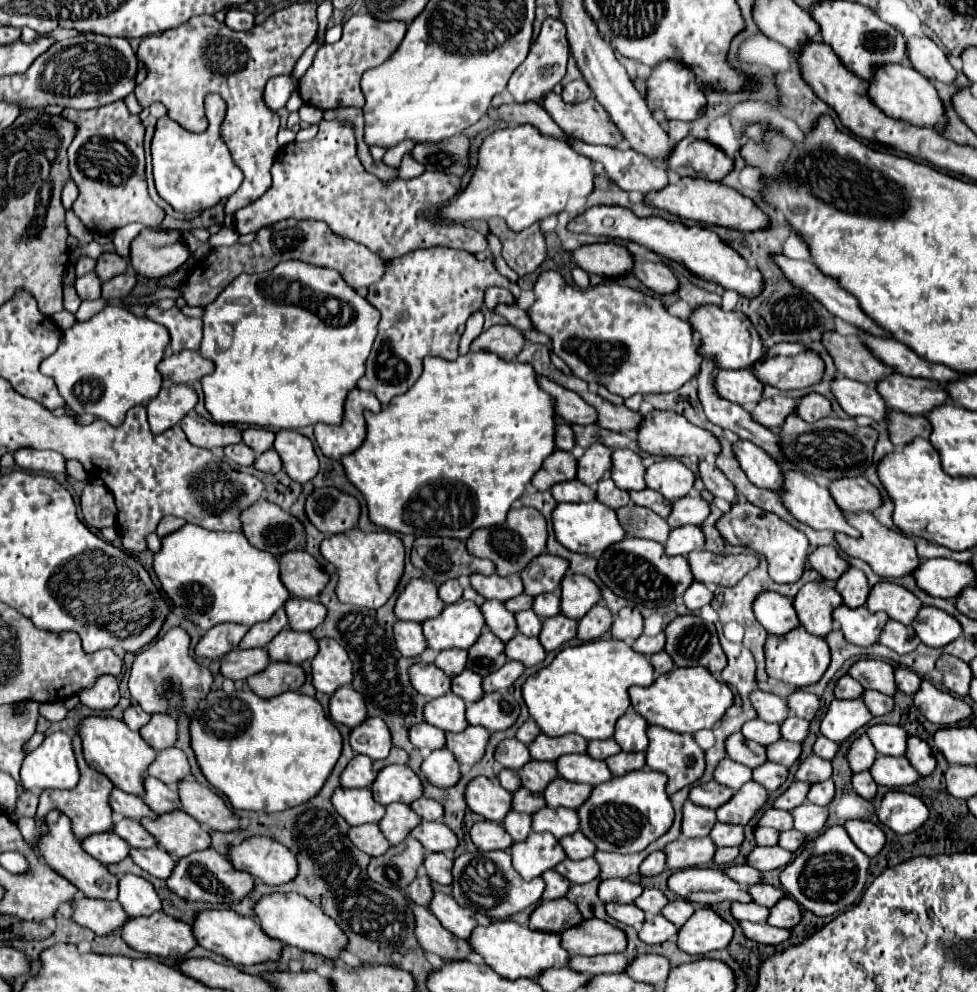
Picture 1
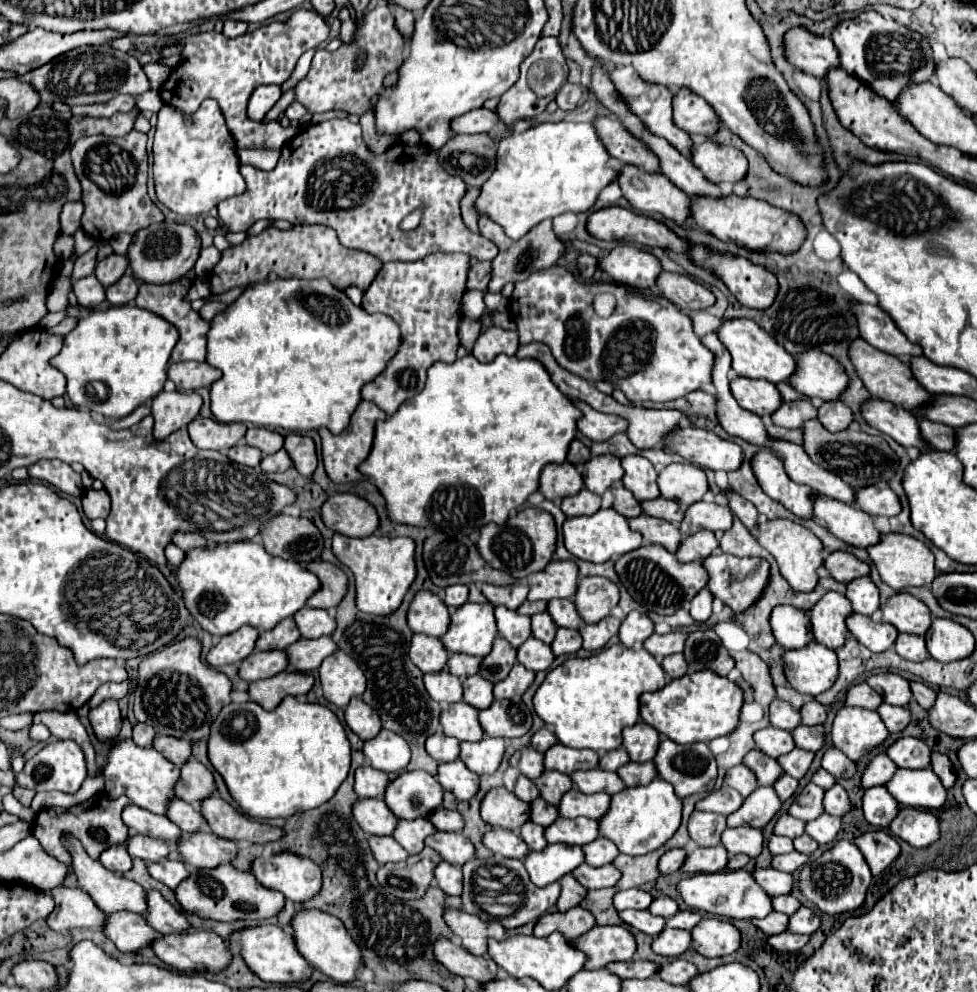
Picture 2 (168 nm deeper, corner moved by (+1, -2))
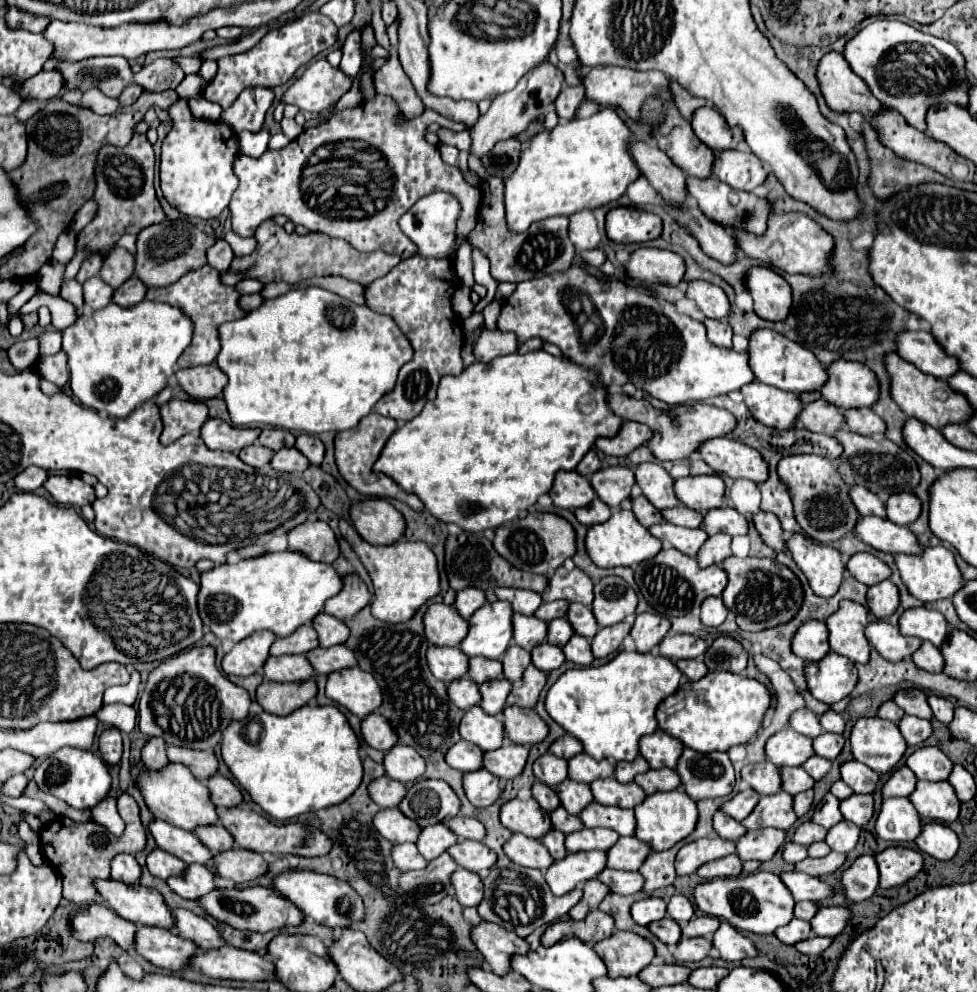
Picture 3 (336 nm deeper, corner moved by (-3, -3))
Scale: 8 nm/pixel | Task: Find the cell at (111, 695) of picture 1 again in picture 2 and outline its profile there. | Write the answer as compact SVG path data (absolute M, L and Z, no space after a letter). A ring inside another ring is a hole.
M104 700L102 704L98 704L96 708L90 710L88 718L90 718L90 724L100 740L108 742L118 736L122 718L120 718L120 708L118 708L116 700Z

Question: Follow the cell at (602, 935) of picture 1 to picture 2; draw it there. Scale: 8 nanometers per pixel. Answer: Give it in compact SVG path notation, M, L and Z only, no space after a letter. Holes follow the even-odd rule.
M594 926L578 940L570 940L570 946L576 946L588 954L588 962L584 964L586 970L600 970L608 962L618 960L628 962L636 952L632 932L622 926Z

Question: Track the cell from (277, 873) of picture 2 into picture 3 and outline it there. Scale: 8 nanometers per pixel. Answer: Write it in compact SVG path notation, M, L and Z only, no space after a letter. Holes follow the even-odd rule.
M292 871L278 875L274 883L284 897L288 897L306 917L314 919L320 925L328 925L332 929L344 929L364 919L364 903L360 895L356 895L356 891L342 879L320 875L314 871Z

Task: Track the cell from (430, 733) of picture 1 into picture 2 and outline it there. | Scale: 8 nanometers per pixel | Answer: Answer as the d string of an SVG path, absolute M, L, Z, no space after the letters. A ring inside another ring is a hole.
M432 734L426 738L426 752L436 760L436 762L452 762L458 758L460 748L458 740L444 736L444 734Z

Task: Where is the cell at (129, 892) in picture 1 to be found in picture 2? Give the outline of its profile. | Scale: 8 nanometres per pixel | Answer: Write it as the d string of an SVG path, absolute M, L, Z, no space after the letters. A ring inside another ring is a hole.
M148 890L148 910L144 914L148 926L152 926L160 934L172 934L180 930L188 930L188 920L182 912L178 912L158 890Z

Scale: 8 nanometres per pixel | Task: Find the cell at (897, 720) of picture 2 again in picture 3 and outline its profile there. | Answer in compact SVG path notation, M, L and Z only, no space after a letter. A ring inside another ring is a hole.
M906 715L898 725L900 725L900 731L902 731L906 743L912 745L912 747L918 747L920 743L924 743L924 741L932 735L932 725L930 725L930 721L920 719L920 717L910 717L910 715Z

